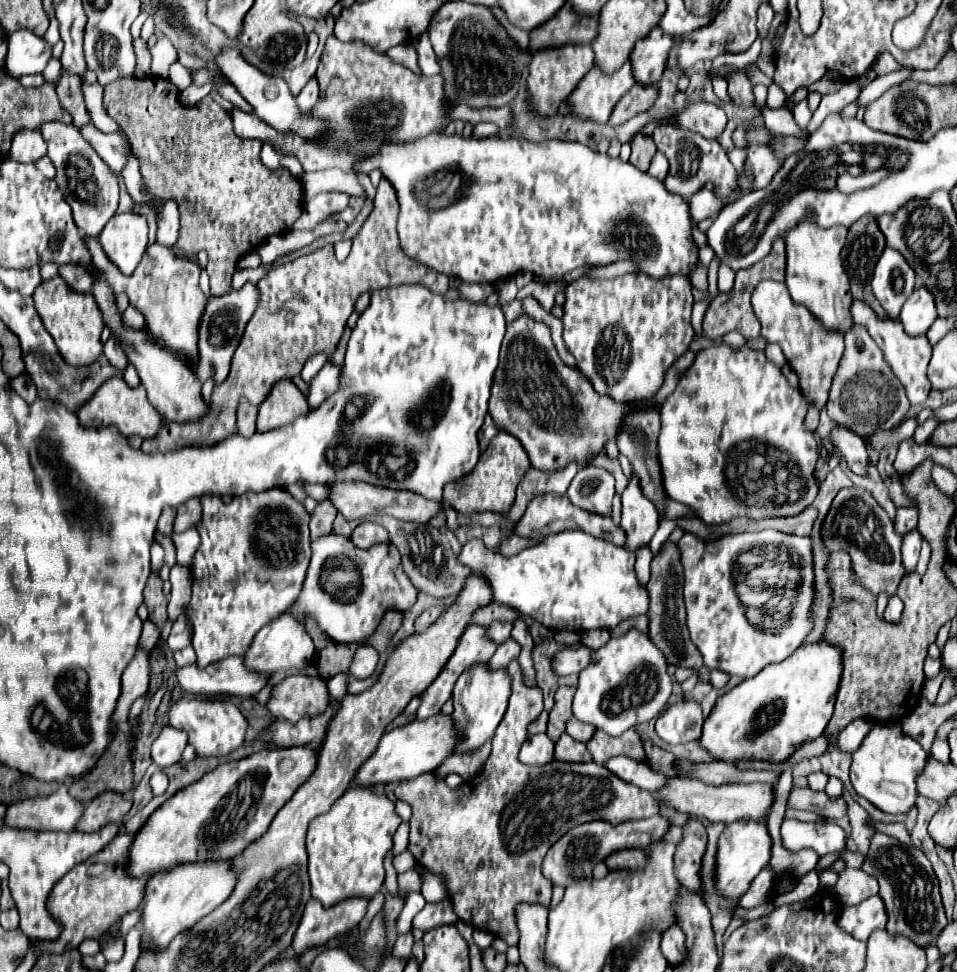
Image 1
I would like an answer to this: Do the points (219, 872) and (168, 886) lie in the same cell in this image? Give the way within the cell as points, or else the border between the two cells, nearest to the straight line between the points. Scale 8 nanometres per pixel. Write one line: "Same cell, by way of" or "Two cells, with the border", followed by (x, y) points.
Same cell, by way of (193, 876)

